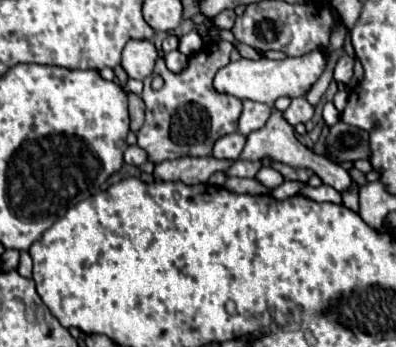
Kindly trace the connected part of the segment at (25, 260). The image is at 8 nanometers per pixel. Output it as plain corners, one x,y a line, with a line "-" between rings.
21,251
21,261
19,261
19,275
23,275
25,279
32,277
33,261
28,251

